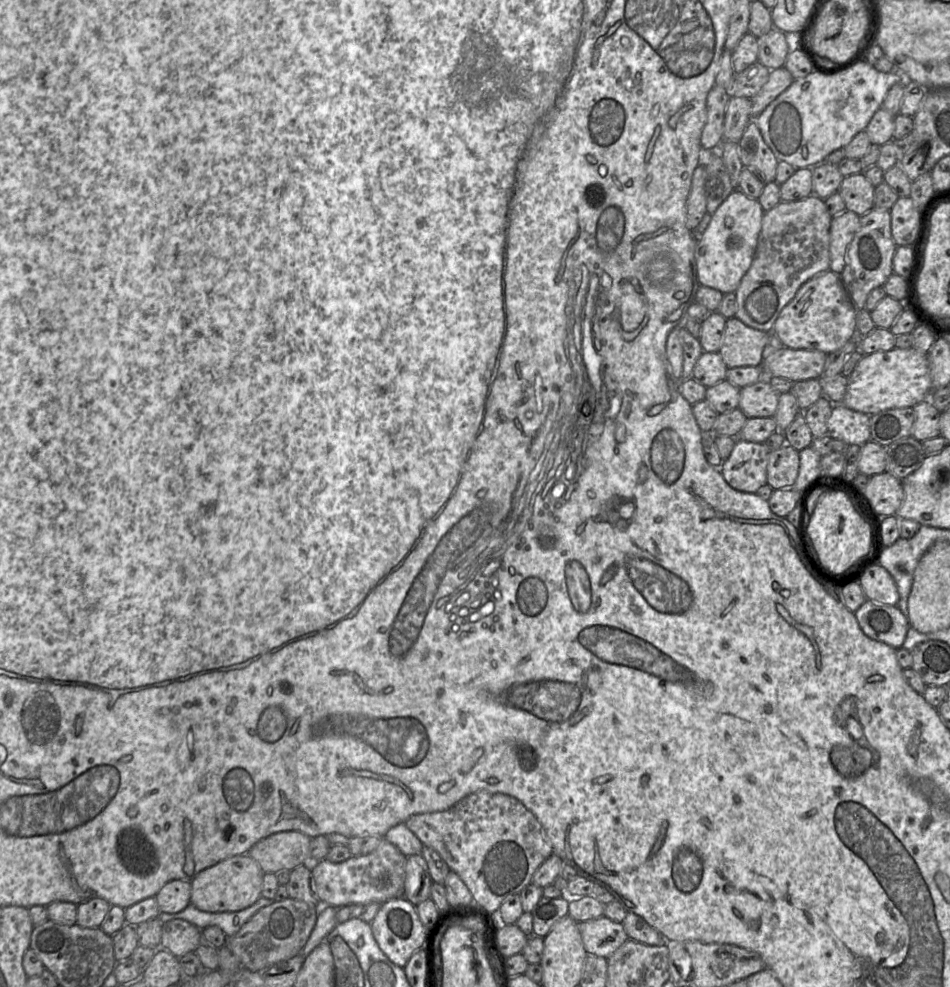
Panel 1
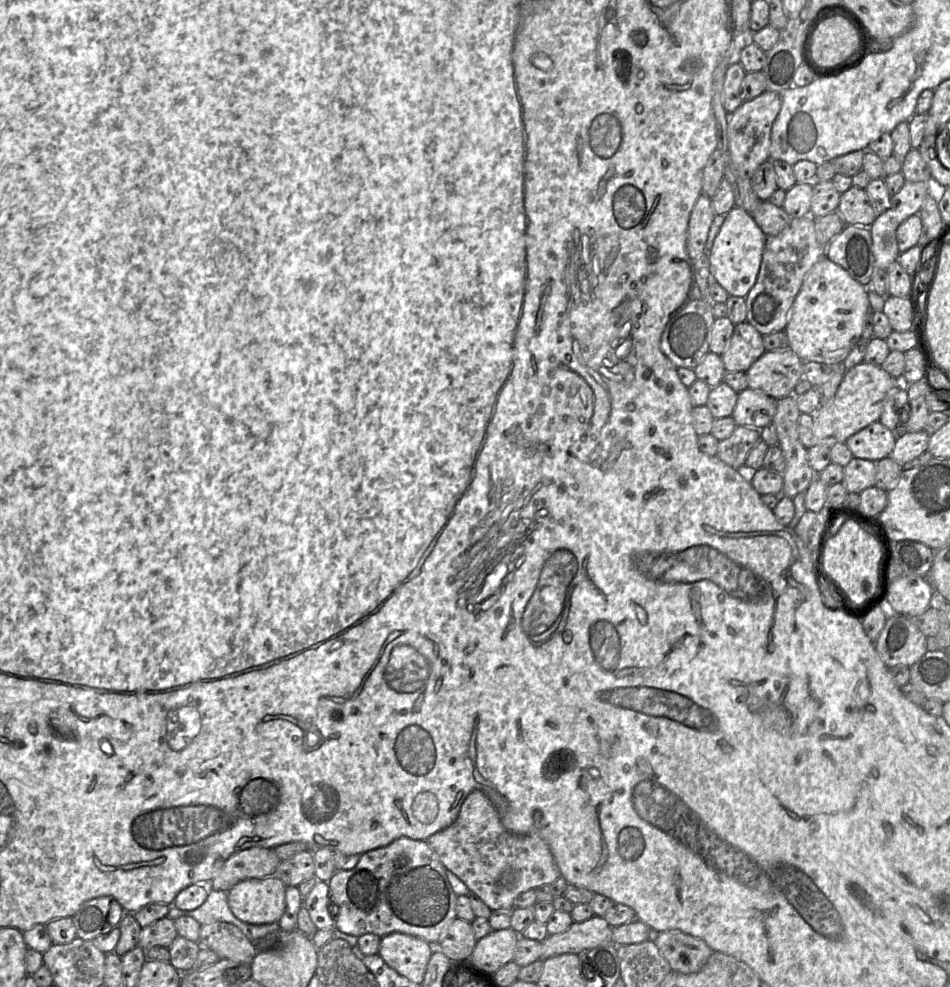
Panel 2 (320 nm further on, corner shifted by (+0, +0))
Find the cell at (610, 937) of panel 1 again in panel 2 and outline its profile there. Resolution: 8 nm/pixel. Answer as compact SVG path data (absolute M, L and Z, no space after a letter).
M594 915L583 922L573 922L560 934L548 936L542 942L540 960L566 953L581 955L601 944L614 944L612 927L603 917Z

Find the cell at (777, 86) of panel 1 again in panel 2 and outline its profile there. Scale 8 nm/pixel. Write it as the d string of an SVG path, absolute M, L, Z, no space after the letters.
M766 90L752 100L744 101L728 117L728 143L731 162L739 173L751 178L757 168L770 159L772 125L782 106L782 93Z

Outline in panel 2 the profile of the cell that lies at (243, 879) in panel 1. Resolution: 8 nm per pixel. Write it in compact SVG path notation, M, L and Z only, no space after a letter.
M274 876L247 879L227 891L227 900L234 916L245 923L278 923L286 909L286 886Z

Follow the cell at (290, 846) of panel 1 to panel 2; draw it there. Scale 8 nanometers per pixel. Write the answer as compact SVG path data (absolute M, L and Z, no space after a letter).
M252 847L241 850L224 863L207 886L227 892L243 880L273 875L280 861L273 848Z

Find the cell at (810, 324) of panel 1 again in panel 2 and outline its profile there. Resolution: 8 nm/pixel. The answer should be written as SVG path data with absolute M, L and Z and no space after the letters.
M823 257L806 274L792 305L785 333L788 347L804 362L842 366L860 340L866 314L872 311L868 288L858 283L840 265Z

